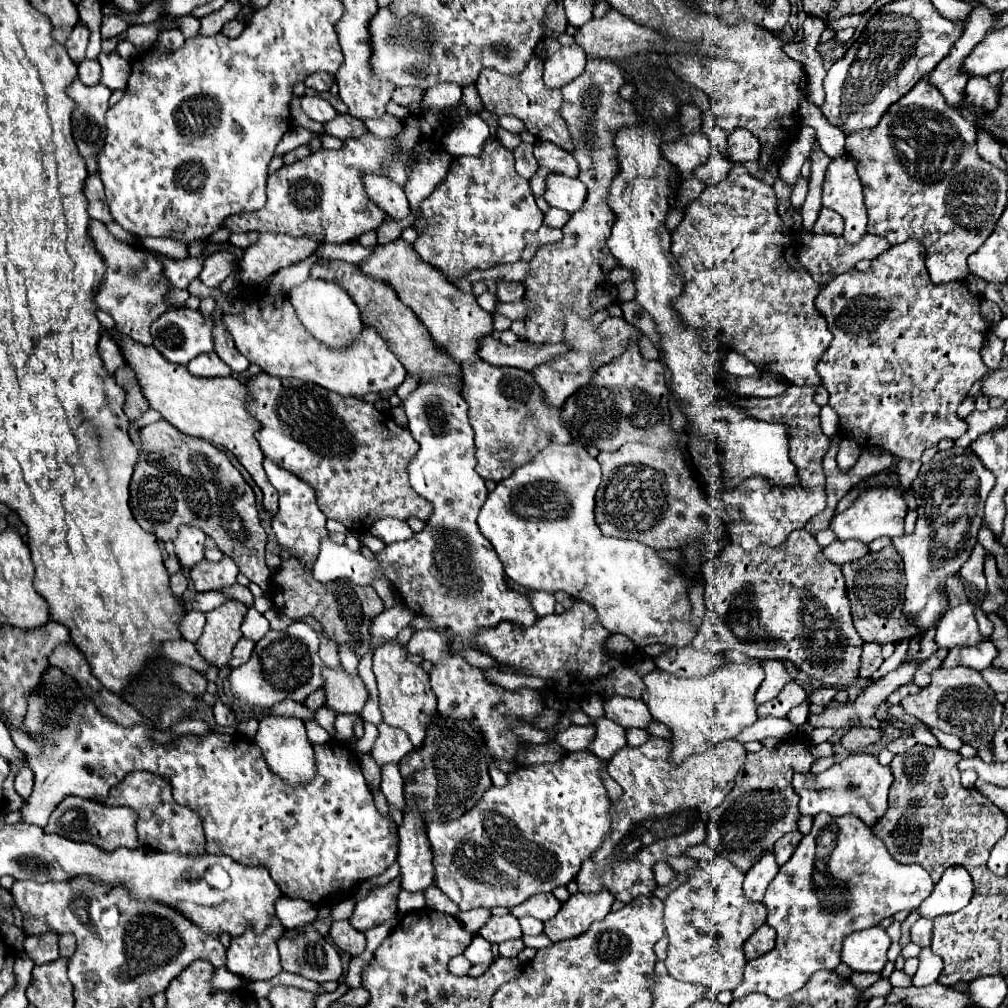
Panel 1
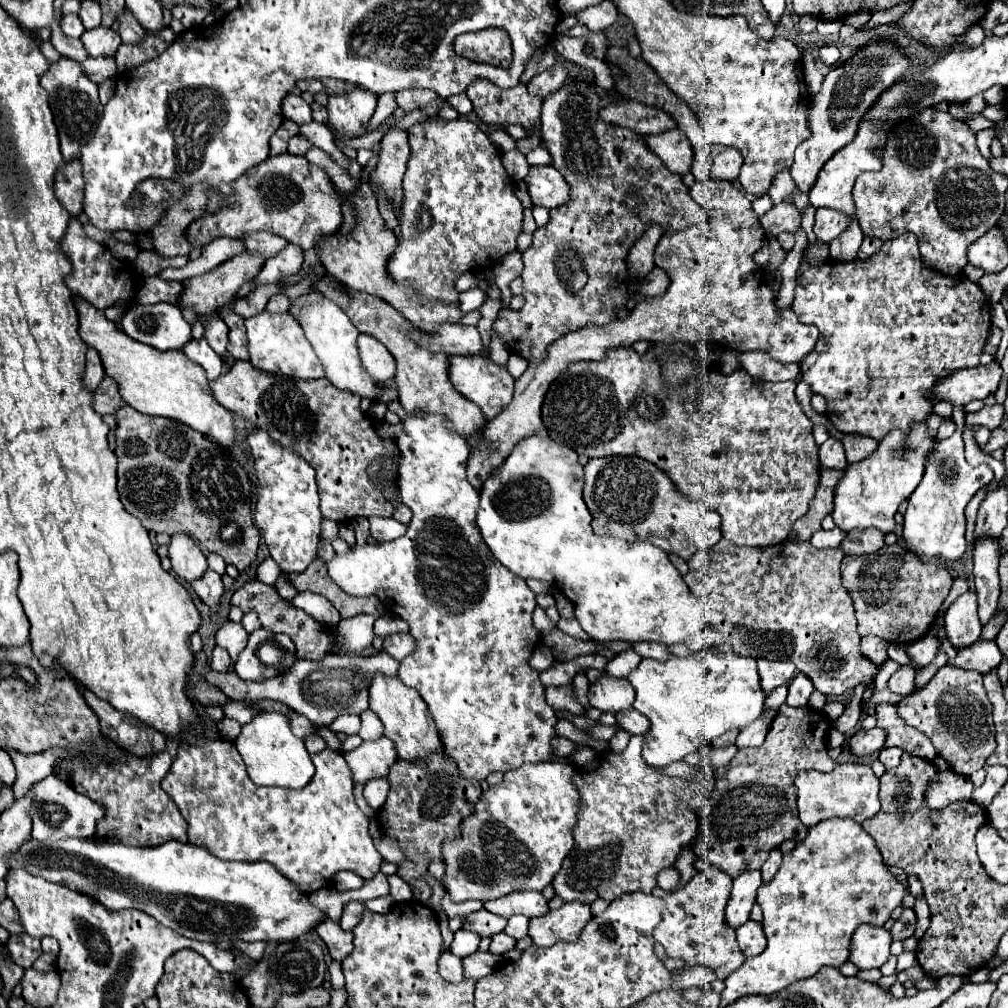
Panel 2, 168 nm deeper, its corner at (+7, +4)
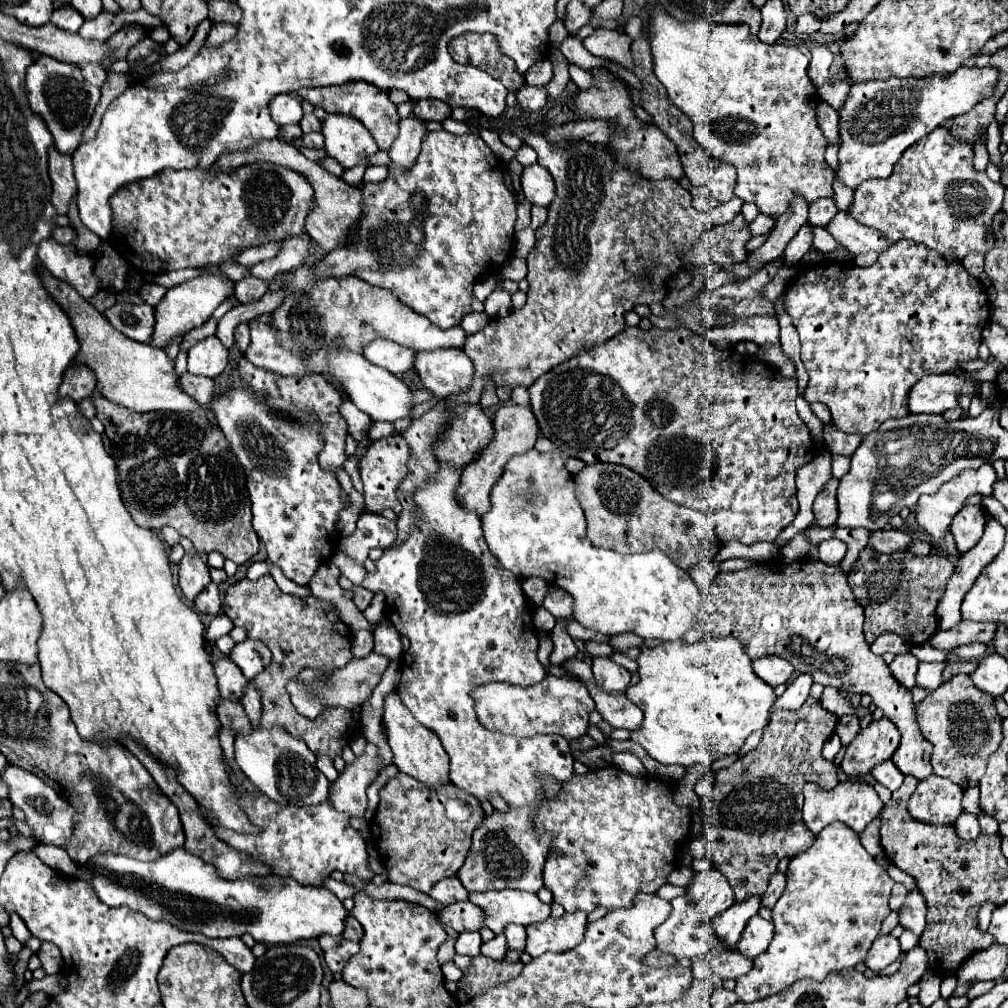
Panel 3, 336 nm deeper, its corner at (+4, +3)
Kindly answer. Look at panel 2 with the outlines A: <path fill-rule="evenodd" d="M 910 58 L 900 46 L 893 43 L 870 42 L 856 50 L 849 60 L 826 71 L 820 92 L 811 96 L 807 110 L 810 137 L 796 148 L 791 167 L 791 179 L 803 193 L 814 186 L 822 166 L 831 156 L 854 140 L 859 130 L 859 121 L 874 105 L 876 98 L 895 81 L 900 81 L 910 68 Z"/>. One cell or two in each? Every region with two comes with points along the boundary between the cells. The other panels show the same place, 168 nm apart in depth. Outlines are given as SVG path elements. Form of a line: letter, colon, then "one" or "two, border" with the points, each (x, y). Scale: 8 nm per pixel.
A: one

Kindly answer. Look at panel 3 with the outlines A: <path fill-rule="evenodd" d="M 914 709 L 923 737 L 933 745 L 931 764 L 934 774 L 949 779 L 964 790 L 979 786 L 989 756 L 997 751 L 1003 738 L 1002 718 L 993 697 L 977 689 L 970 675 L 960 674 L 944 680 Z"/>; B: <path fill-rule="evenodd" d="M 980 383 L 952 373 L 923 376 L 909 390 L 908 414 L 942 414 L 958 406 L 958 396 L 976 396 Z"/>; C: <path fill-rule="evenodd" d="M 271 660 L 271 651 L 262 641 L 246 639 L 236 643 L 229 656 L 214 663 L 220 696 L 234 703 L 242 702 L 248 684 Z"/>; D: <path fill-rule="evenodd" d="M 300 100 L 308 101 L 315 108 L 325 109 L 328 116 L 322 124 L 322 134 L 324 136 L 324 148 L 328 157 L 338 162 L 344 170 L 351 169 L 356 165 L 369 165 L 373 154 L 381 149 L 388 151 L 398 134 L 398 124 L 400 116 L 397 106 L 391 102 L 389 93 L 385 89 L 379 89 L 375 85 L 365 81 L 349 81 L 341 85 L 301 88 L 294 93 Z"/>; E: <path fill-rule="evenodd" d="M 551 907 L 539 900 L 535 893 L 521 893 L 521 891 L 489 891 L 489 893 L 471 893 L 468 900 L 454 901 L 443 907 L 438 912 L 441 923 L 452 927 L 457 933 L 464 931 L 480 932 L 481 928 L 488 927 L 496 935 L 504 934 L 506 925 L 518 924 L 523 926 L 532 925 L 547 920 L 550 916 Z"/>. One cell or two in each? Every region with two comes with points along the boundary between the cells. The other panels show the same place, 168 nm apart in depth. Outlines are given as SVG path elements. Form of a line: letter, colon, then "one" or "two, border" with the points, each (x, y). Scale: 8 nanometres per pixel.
A: one
B: one
C: two, border (228, 658), (238, 666), (250, 681)
D: two, border (328, 114), (339, 113), (355, 117), (370, 133), (378, 148)
E: two, border (467, 900), (475, 904), (484, 913), (484, 926)

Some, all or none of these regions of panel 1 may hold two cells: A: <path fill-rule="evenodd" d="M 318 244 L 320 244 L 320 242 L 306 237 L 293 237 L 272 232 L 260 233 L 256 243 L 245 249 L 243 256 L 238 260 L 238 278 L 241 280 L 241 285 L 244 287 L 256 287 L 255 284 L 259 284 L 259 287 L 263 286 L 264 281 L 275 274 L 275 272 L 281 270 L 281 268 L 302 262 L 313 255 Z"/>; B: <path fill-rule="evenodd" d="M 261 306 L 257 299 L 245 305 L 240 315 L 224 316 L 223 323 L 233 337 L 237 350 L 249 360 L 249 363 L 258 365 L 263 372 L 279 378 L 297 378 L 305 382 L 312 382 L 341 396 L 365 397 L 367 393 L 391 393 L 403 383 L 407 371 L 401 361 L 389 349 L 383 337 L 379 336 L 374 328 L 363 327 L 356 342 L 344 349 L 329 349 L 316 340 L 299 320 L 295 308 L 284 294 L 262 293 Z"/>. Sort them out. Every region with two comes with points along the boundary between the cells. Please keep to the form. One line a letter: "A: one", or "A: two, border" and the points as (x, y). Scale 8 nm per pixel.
A: one
B: one

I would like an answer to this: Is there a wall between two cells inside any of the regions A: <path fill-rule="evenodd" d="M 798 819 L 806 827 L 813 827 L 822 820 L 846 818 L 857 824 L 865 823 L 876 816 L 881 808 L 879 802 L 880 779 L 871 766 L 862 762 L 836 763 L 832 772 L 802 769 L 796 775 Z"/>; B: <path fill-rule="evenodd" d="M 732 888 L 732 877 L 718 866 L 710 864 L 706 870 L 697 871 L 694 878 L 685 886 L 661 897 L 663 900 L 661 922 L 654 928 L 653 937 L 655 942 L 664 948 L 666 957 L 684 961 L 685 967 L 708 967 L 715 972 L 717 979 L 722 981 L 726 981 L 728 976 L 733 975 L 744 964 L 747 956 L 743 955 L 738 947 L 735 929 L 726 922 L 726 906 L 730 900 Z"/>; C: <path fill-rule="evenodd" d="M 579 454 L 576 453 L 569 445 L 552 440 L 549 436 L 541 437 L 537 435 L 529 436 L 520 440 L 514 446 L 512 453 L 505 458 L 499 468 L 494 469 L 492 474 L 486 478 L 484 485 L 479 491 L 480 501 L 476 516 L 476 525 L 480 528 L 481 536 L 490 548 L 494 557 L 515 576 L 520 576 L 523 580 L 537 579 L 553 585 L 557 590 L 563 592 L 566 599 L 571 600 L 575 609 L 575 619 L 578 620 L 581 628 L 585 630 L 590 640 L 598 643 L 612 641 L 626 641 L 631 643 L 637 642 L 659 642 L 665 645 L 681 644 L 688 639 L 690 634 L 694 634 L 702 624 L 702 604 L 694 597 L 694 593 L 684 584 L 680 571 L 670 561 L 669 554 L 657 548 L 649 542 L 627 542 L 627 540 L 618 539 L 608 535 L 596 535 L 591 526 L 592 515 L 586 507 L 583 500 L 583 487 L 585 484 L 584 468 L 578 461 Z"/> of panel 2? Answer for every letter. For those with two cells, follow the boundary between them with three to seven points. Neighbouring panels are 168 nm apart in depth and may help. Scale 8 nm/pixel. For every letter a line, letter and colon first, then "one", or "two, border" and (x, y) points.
A: one
B: one
C: one

